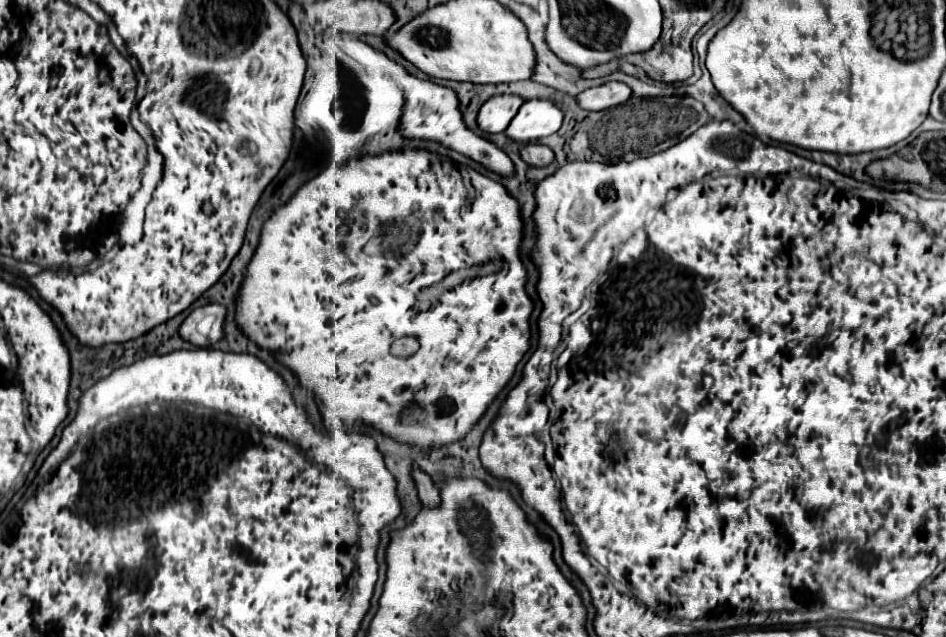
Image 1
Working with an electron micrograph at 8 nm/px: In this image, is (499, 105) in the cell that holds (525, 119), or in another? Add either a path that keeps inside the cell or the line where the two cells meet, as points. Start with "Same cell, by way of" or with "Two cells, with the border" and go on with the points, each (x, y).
Two cells, with the border (504, 134), (513, 117), (517, 115), (519, 107), (523, 105), (524, 100)

